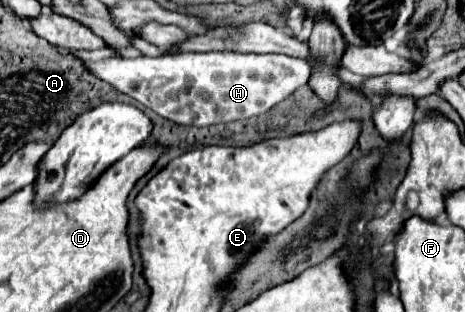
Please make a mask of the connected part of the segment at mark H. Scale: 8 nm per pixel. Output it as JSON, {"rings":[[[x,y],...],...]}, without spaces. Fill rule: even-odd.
{"rings":[[[183,52],[183,54],[165,54],[159,58],[111,58],[103,62],[85,62],[89,72],[119,92],[139,100],[143,106],[151,108],[159,116],[189,126],[211,126],[229,120],[245,120],[269,112],[273,106],[291,96],[297,88],[305,86],[311,76],[311,64],[307,58],[295,58],[287,54],[239,54],[239,52]]]}

